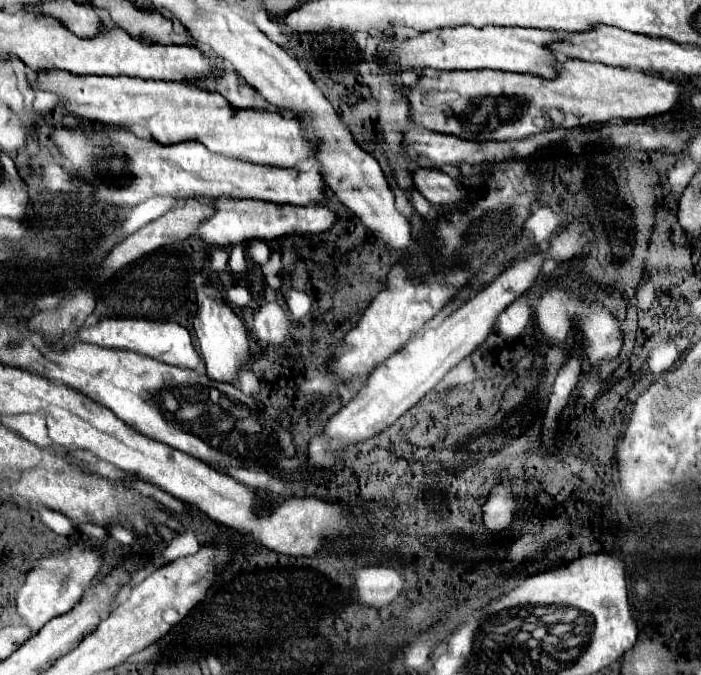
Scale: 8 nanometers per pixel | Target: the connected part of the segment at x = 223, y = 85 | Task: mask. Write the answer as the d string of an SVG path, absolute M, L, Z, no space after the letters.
M214 59L214 63L216 63L220 69L224 69L224 75L222 75L222 77L214 77L214 79L194 81L192 85L202 87L202 89L212 89L212 91L220 93L222 97L226 97L232 105L240 105L240 109L242 109L242 107L254 107L254 101L252 101L252 99L242 99L240 93L238 93L238 87L240 87L240 77L238 77L238 73L236 73L236 71L228 71L220 59Z

